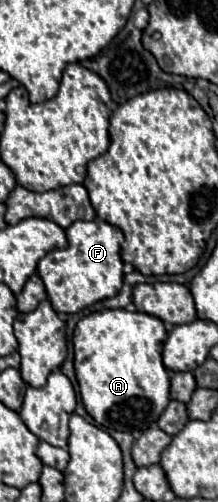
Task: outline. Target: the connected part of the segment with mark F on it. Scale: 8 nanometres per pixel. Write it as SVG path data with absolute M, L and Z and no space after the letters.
M100 219L78 220L65 230L65 234L67 248L47 252L37 264L37 274L45 284L53 310L59 314L75 314L97 300L113 298L123 286L123 260L119 256L123 234Z

